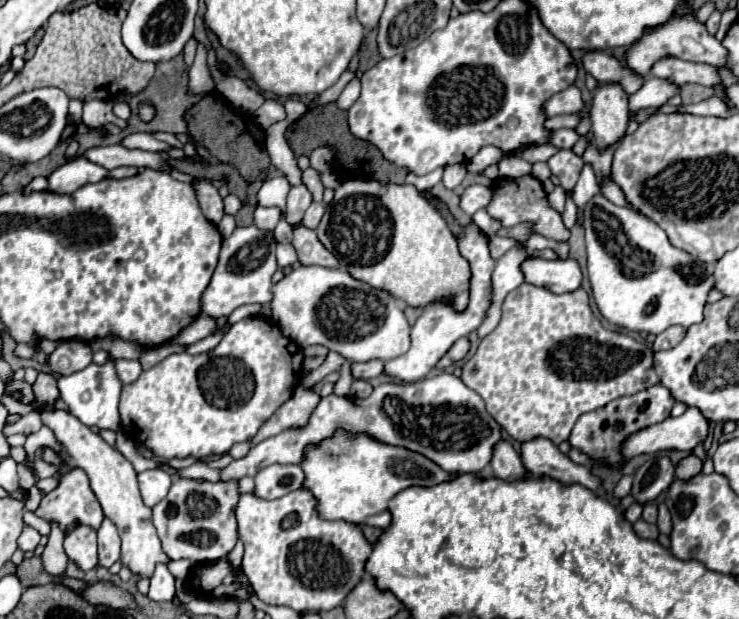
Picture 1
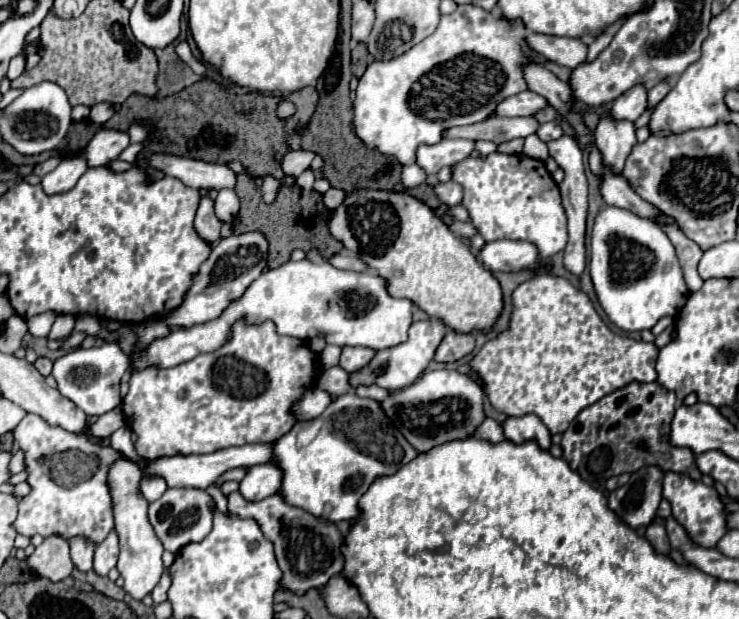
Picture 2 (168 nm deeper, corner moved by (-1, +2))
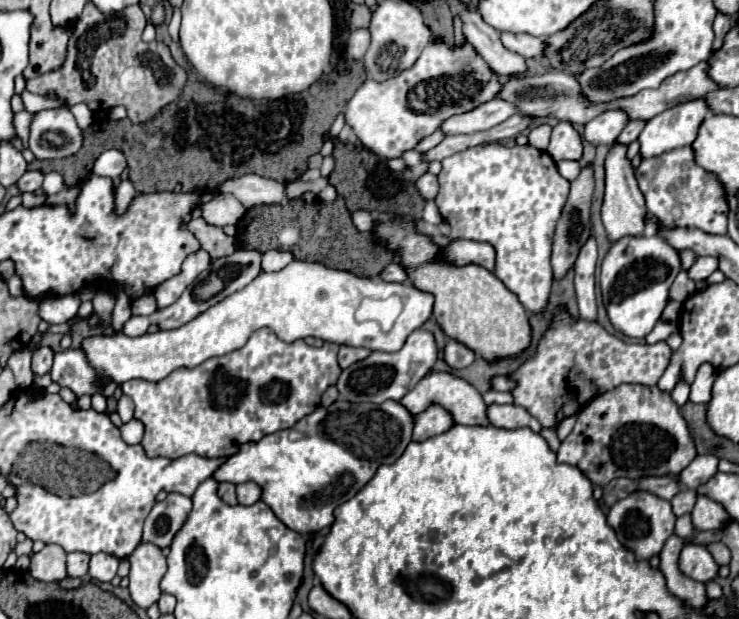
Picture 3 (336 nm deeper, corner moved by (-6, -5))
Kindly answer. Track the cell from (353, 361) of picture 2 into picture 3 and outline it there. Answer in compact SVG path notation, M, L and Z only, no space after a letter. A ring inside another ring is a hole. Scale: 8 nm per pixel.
M342 345L340 347L340 353L338 353L338 363L340 363L340 367L342 369L348 369L350 365L354 365L354 361L362 361L362 359L366 359L368 355L370 355L372 351L370 349L364 349L364 347L346 347L346 345Z

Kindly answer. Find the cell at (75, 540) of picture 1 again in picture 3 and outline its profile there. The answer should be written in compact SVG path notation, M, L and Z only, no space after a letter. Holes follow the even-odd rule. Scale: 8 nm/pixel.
M70 553L68 555L68 575L70 577L86 577L90 569L90 555L88 553Z

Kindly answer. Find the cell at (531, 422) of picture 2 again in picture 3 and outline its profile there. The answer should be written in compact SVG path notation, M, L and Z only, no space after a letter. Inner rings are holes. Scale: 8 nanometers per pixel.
M488 405L488 419L494 427L500 427L500 429L530 427L536 433L542 431L542 425L538 425L538 419L530 417L530 413L526 413L526 409L518 405Z

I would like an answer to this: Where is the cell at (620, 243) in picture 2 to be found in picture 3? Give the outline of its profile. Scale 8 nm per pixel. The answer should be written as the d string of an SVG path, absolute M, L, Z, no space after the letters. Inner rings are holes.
M660 235L622 237L614 241L600 267L602 299L612 325L626 337L646 337L660 321L662 311L670 301L670 287L678 273L678 251L670 247Z

